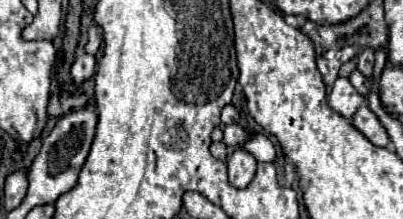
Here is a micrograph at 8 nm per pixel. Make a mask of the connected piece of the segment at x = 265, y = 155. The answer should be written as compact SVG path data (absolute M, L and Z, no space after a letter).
M251 133L251 135L253 135L253 139L247 141L243 147L245 147L251 155L255 155L257 161L269 161L269 163L273 163L275 157L277 157L275 145L273 145L265 135L259 135L259 133Z

